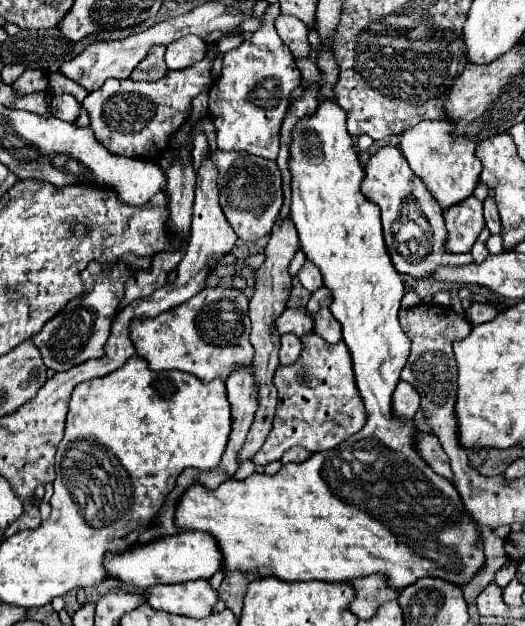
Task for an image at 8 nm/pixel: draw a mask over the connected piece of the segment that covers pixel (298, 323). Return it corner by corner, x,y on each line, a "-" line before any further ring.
287,308
277,320
279,334
295,334
297,338
303,338
311,330
313,330
313,318
297,308

